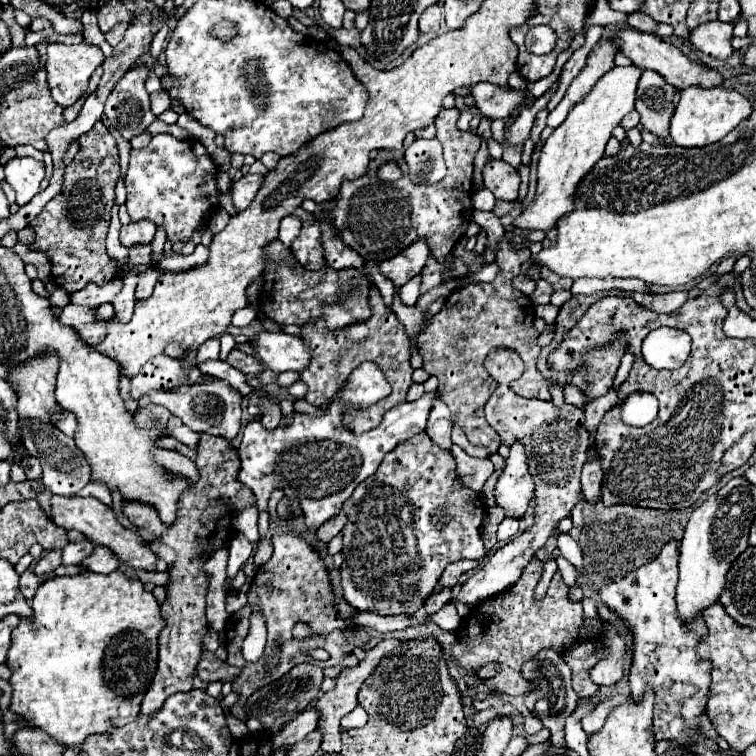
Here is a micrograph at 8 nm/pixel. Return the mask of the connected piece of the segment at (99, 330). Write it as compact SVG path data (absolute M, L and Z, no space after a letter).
M68 305L58 317L60 323L70 325L78 331L78 335L92 347L104 341L106 335L106 321L98 319L98 309L96 307L78 307L78 305Z

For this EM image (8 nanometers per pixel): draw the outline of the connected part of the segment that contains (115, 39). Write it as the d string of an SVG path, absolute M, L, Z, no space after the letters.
M118 23L118 25L114 25L108 33L106 33L106 41L112 45L112 47L116 47L122 39L124 39L124 31L128 29L128 23Z

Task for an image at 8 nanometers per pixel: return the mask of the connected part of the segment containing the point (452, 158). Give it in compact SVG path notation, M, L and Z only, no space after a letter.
M442 109L436 117L438 141L444 145L444 161L448 165L448 175L436 185L414 185L406 173L402 179L394 181L390 189L368 189L376 177L380 165L388 161L396 161L400 169L404 163L404 147L400 151L380 151L380 155L370 163L370 171L366 177L356 181L344 181L340 199L336 201L334 211L330 211L330 223L336 235L348 243L364 261L382 263L392 255L404 251L404 247L412 245L416 239L426 239L430 255L436 259L444 259L452 253L454 245L464 237L466 227L472 221L472 171L474 171L474 155L480 149L480 137L476 133L460 131L456 127L460 111Z

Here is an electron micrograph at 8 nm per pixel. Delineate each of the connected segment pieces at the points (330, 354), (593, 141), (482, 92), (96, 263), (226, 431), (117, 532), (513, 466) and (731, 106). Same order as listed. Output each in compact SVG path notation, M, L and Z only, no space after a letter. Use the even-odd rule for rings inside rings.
M372 287L370 291L370 307L372 307L372 317L368 321L352 323L344 329L330 331L322 319L302 327L302 339L308 341L308 347L312 349L312 363L306 371L302 371L302 381L308 385L308 393L306 393L308 403L322 405L328 399L332 399L332 395L336 395L336 391L332 389L344 387L346 375L350 375L350 371L354 371L362 361L376 363L384 371L386 381L392 385L392 393L386 399L378 401L376 405L370 405L368 409L360 411L360 415L352 415L352 419L348 419L348 427L352 427L354 431L366 429L366 423L374 423L374 425L380 423L388 409L392 409L394 405L406 399L406 393L412 385L412 375L408 375L408 383L400 383L400 357L410 355L410 341L406 329L396 319L396 315L384 305L380 291L376 287ZM400 387L404 387L404 391L400 391Z
M636 65L614 67L610 69L592 89L584 101L580 101L568 115L568 119L552 131L548 141L544 143L538 159L538 187L534 201L522 211L520 217L514 219L514 225L520 229L540 229L550 231L556 227L558 219L566 213L574 211L574 195L580 179L592 171L594 163L604 157L604 147L612 137L614 127L620 125L622 117L634 109L634 93L640 79L642 69Z
M478 83L472 87L472 97L480 115L490 119L506 119L520 103L524 103L524 91L508 91L504 87L496 87L492 83Z
M98 121L88 133L80 135L78 141L80 151L64 173L64 193L58 193L30 223L30 227L36 231L32 249L48 253L54 283L68 293L80 291L88 283L106 285L116 271L116 265L110 261L104 241L115 202L116 181L120 177L118 145L102 121Z
M212 381L212 383L200 383L186 389L186 393L162 393L162 391L150 391L150 401L156 405L166 407L172 415L180 417L192 431L208 433L216 437L224 437L232 441L242 427L242 397L236 389L232 389L226 381Z
M54 495L52 497L52 519L58 523L58 527L64 527L66 531L76 529L84 537L88 537L94 545L108 547L122 565L132 567L132 569L156 571L156 559L158 557L150 551L148 545L142 543L142 539L136 533L122 527L118 523L112 507L104 505L102 501L98 501L94 497L60 497L60 495Z
M520 443L510 447L510 457L506 459L506 467L496 483L494 497L496 505L504 509L506 517L520 519L524 517L528 503L534 495L534 481L526 465L526 453Z
M688 87L680 91L680 95L682 97L670 125L670 135L674 143L680 147L712 145L720 141L724 135L728 135L728 131L732 131L740 121L744 121L752 111L752 103L744 95L726 87L712 87L712 89Z

